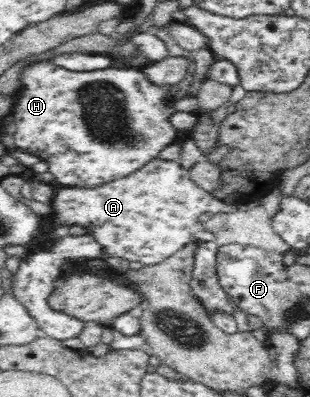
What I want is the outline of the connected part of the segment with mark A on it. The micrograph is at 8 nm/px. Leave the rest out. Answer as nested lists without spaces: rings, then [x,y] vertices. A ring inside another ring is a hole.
[[[153,158],[129,176],[116,178],[95,188],[56,185],[55,196],[50,204],[50,218],[55,228],[69,229],[72,226],[85,228],[86,234],[91,235],[97,244],[101,245],[101,254],[97,258],[106,260],[109,257],[117,257],[130,262],[141,262],[144,266],[159,264],[193,242],[191,226],[202,219],[203,214],[229,213],[237,210],[236,204],[227,205],[197,185],[190,172],[181,167],[179,162],[160,158]]]

